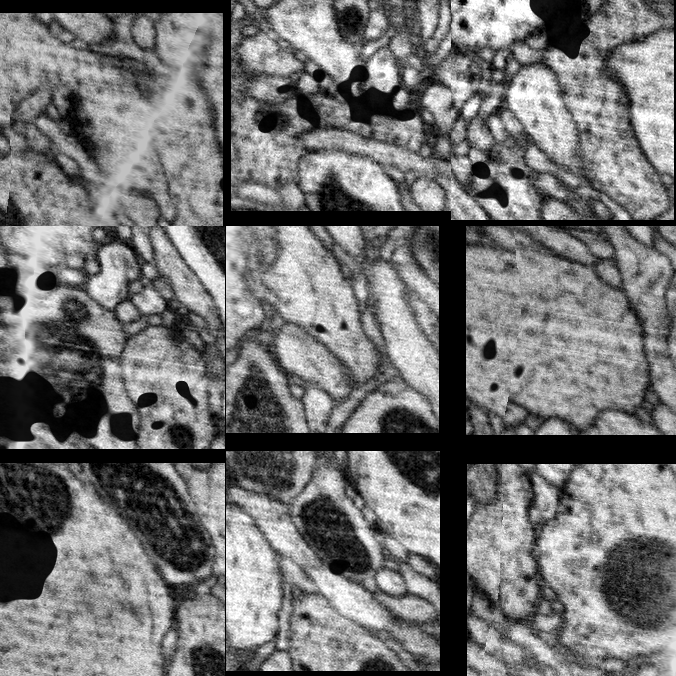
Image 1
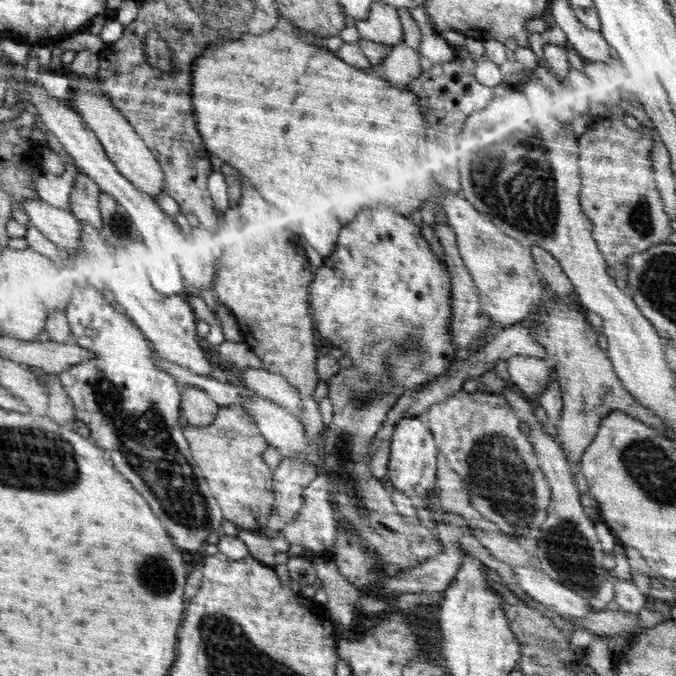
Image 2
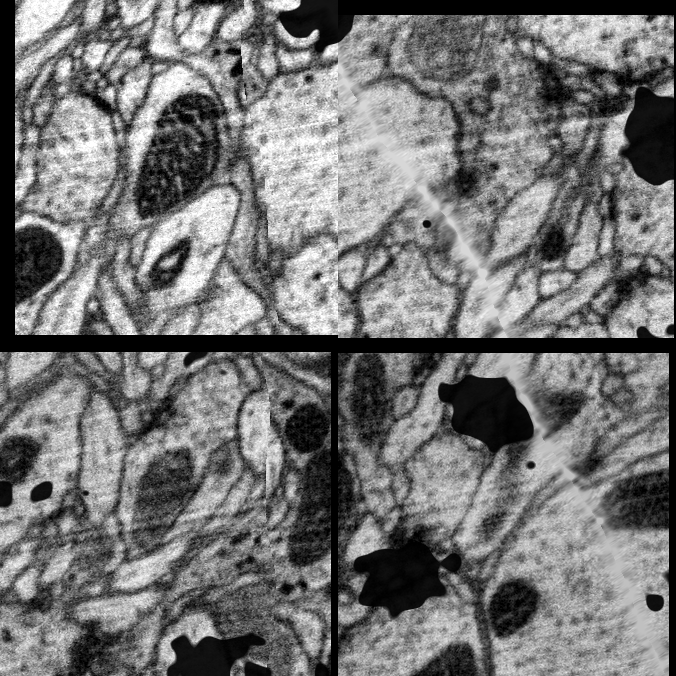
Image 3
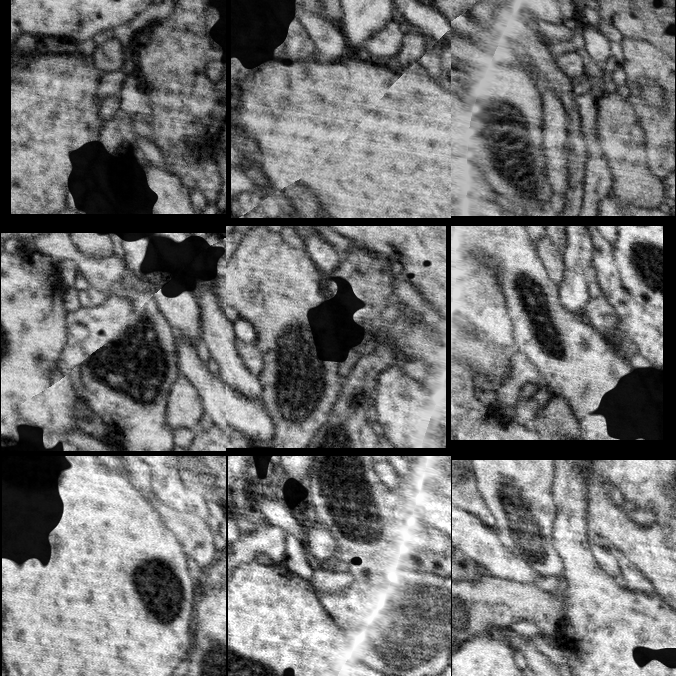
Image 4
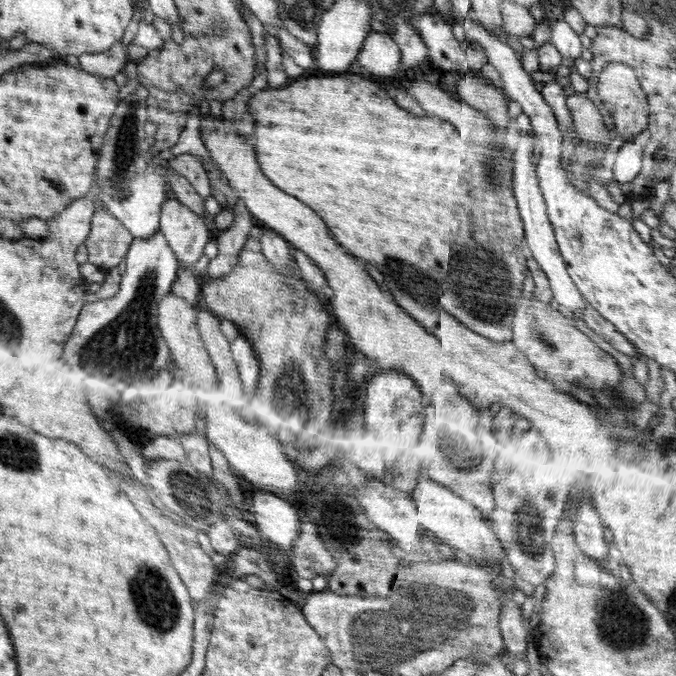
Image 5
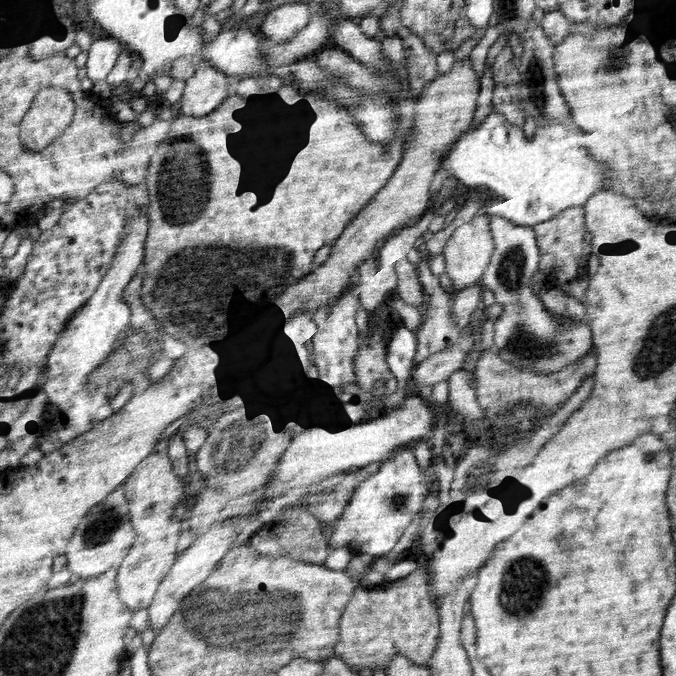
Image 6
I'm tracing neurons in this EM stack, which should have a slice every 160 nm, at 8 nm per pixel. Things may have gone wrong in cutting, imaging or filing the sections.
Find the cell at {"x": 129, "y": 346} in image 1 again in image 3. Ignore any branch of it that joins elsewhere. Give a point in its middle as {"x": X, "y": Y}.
{"x": 78, "y": 153}

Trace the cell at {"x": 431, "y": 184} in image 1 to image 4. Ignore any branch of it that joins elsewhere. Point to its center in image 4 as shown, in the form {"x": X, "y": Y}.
{"x": 185, "y": 407}

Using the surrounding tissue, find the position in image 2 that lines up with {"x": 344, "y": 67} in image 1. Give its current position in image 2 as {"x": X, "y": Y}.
{"x": 121, "y": 281}

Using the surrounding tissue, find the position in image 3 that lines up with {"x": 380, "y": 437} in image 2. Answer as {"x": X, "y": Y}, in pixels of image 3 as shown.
{"x": 289, "y": 463}

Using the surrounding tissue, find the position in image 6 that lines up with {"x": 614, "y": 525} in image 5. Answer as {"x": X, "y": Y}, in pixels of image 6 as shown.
{"x": 61, "y": 552}

